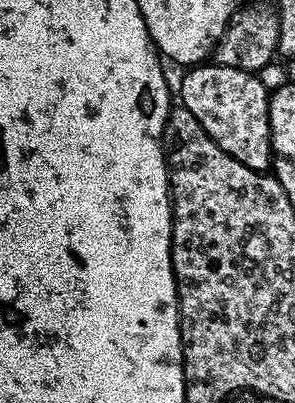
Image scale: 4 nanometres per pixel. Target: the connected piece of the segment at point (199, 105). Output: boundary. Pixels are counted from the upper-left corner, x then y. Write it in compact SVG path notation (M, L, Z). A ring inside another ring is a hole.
M214 62L191 66L184 72L187 73L179 84L179 92L177 88L178 99L179 96L183 99L180 100L182 107L187 108L189 114L197 118L197 122L201 122L205 134L209 134L209 138L213 138L213 142L217 142L217 146L221 146L225 154L237 158L237 162L249 166L249 170L267 172L273 164L269 130L269 88L259 81L260 77L245 70L237 70L233 66L221 66Z

